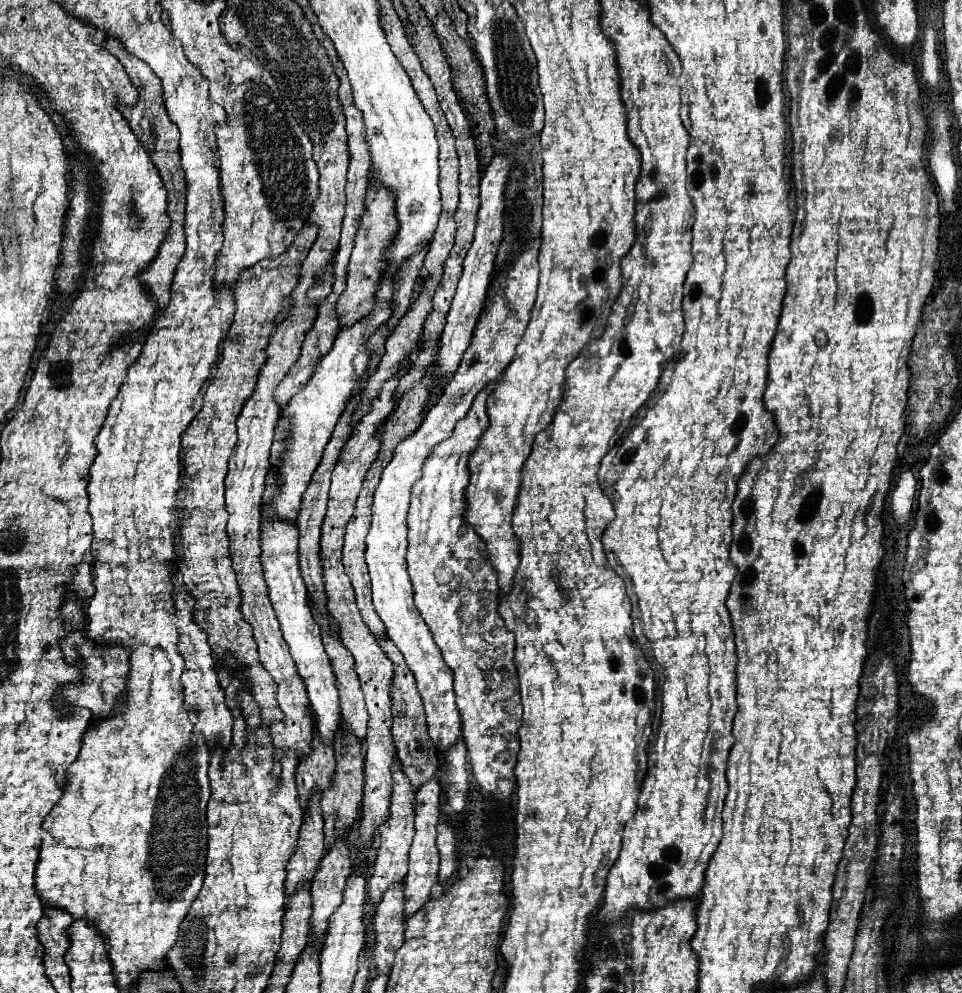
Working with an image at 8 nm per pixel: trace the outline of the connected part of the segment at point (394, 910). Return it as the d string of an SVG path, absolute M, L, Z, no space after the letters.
M394 883L388 887L388 893L384 893L376 907L372 927L376 933L376 945L372 953L376 973L388 973L392 969L394 955L404 941L404 883Z

